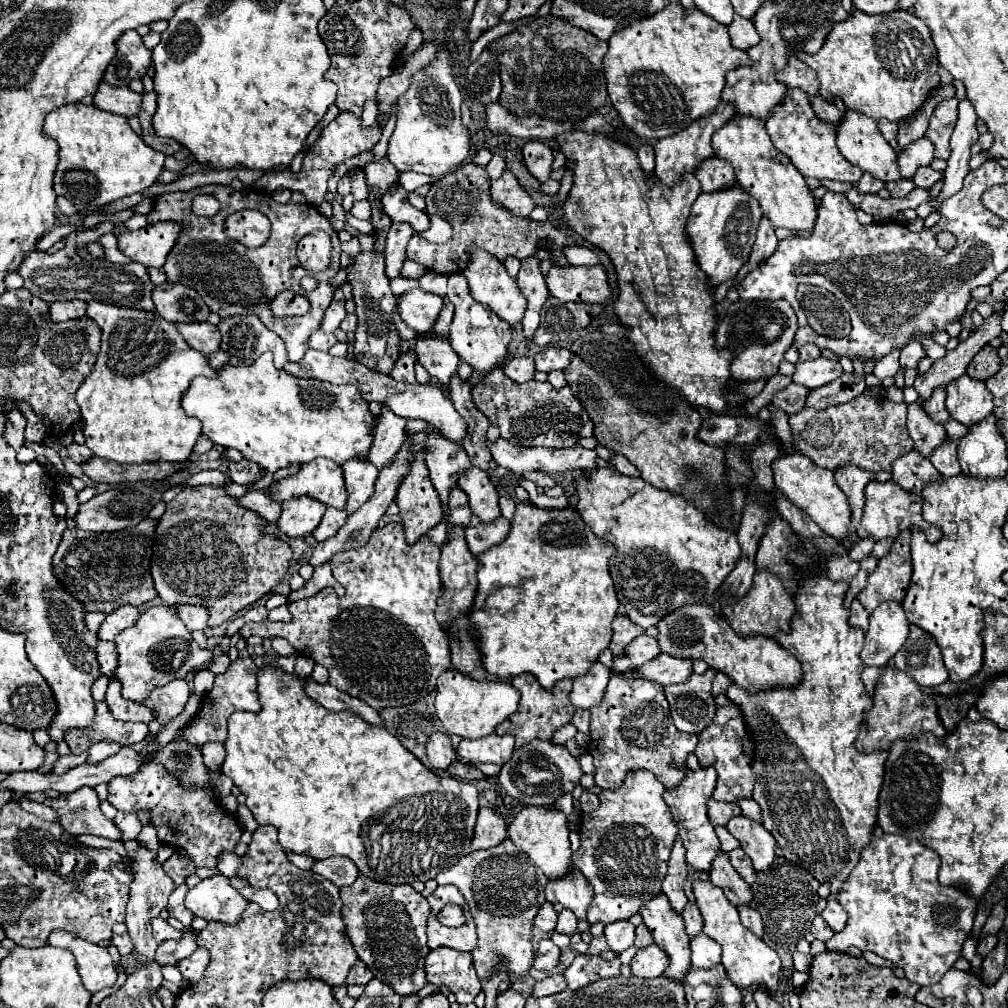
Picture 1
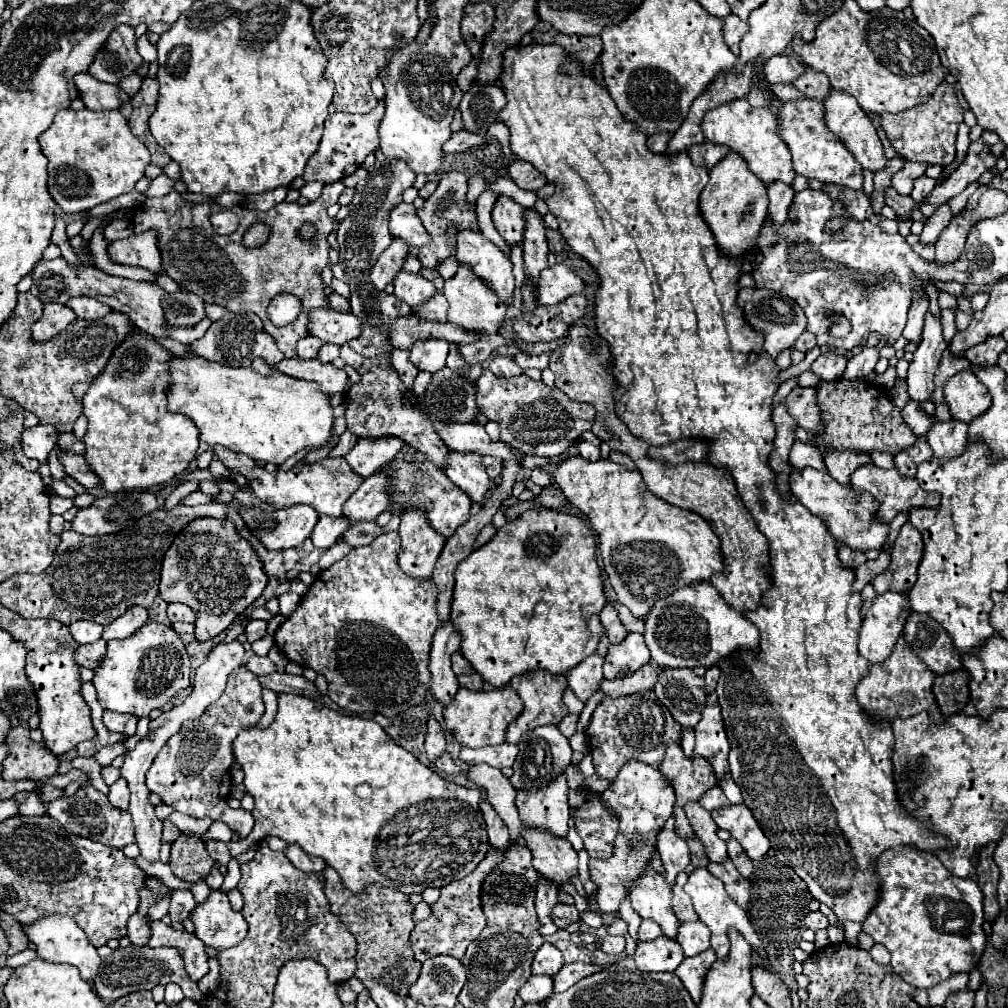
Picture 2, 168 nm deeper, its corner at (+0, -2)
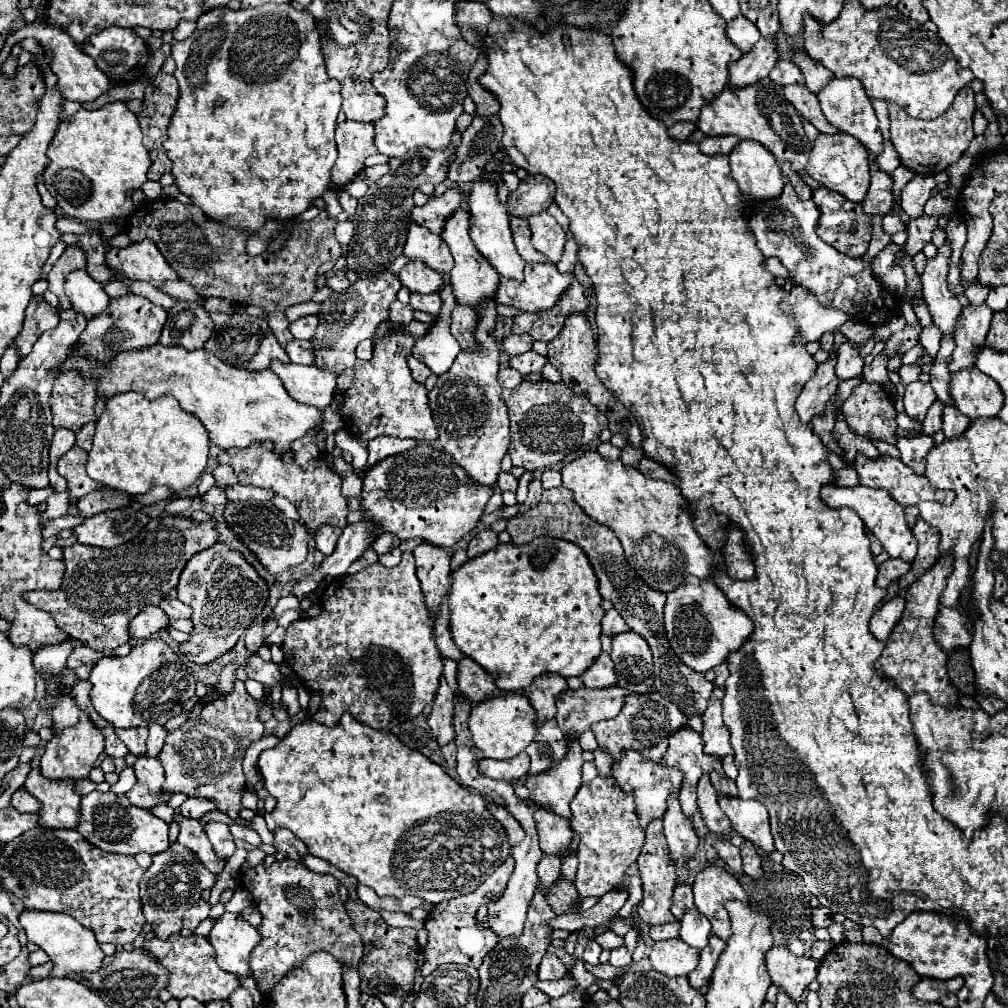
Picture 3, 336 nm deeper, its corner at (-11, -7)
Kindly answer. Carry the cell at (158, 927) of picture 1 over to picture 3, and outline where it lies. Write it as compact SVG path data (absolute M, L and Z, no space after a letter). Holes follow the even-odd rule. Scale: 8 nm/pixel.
M172 934L166 940L150 938L146 942L146 948L172 972L166 988L178 1000L186 998L186 996L192 996L200 1002L226 1000L240 986L238 978L234 974L228 974L226 970L220 970L220 966L216 966L216 956L212 954L212 946L204 936Z

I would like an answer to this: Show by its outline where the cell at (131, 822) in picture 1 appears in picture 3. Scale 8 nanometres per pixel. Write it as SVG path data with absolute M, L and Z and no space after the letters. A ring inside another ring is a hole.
M138 781L136 786L132 788L132 790L128 790L126 792L126 798L134 804L134 806L138 806L138 808L152 808L154 804L167 803L168 798L174 794L173 791L164 791L161 790L159 795L150 794L148 792L148 788L146 786L142 786Z

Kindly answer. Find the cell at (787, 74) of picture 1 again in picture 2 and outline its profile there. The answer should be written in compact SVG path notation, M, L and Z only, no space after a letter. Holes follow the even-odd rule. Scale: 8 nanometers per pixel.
M775 55L775 57L769 57L765 63L765 79L771 85L793 83L803 71L805 71L805 65L793 55Z

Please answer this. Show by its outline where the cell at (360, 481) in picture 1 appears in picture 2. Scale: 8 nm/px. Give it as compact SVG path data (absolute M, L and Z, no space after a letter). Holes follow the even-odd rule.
M377 437L377 439L359 439L357 445L345 455L351 469L363 479L373 475L381 465L389 463L403 447L399 437Z

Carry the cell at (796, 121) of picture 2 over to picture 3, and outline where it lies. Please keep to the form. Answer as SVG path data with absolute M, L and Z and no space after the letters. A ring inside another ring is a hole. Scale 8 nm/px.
M818 134L812 150L810 150L810 160L806 164L806 174L824 184L826 188L844 194L850 202L862 202L864 194L868 192L870 186L870 160L868 160L868 150L856 142L850 134Z

